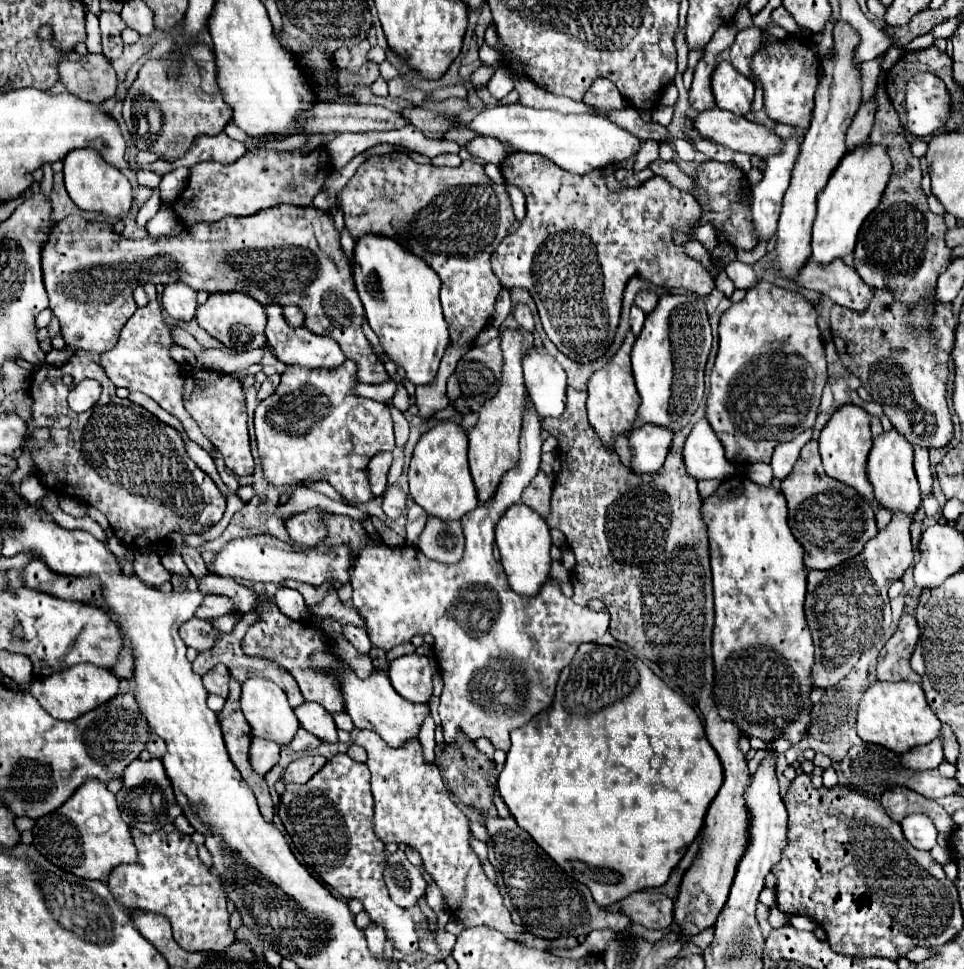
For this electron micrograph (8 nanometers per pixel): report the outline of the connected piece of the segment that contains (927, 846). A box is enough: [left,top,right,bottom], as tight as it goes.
[900,813,936,851]

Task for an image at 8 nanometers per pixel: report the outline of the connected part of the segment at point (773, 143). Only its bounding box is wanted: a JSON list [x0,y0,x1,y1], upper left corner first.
[694,109,784,159]

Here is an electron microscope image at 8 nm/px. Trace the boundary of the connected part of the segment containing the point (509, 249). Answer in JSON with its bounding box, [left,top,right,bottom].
[492,151,714,363]

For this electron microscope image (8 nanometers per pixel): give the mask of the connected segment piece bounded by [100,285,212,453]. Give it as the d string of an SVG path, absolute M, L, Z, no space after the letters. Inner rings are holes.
M144 285L150 303L146 307L138 307L134 317L128 319L128 323L124 325L118 345L114 349L110 349L108 353L100 355L100 365L104 367L106 375L110 377L110 381L116 387L126 387L128 391L140 391L148 397L152 397L164 411L176 415L186 433L190 435L190 439L194 443L198 443L202 449L206 449L208 453L212 453L212 443L206 437L200 437L200 429L196 425L196 421L190 417L190 413L184 409L182 403L182 389L184 389L184 371L182 367L170 357L170 347L176 345L174 337L172 337L172 323L164 317L160 305L156 303L156 291L154 285Z

